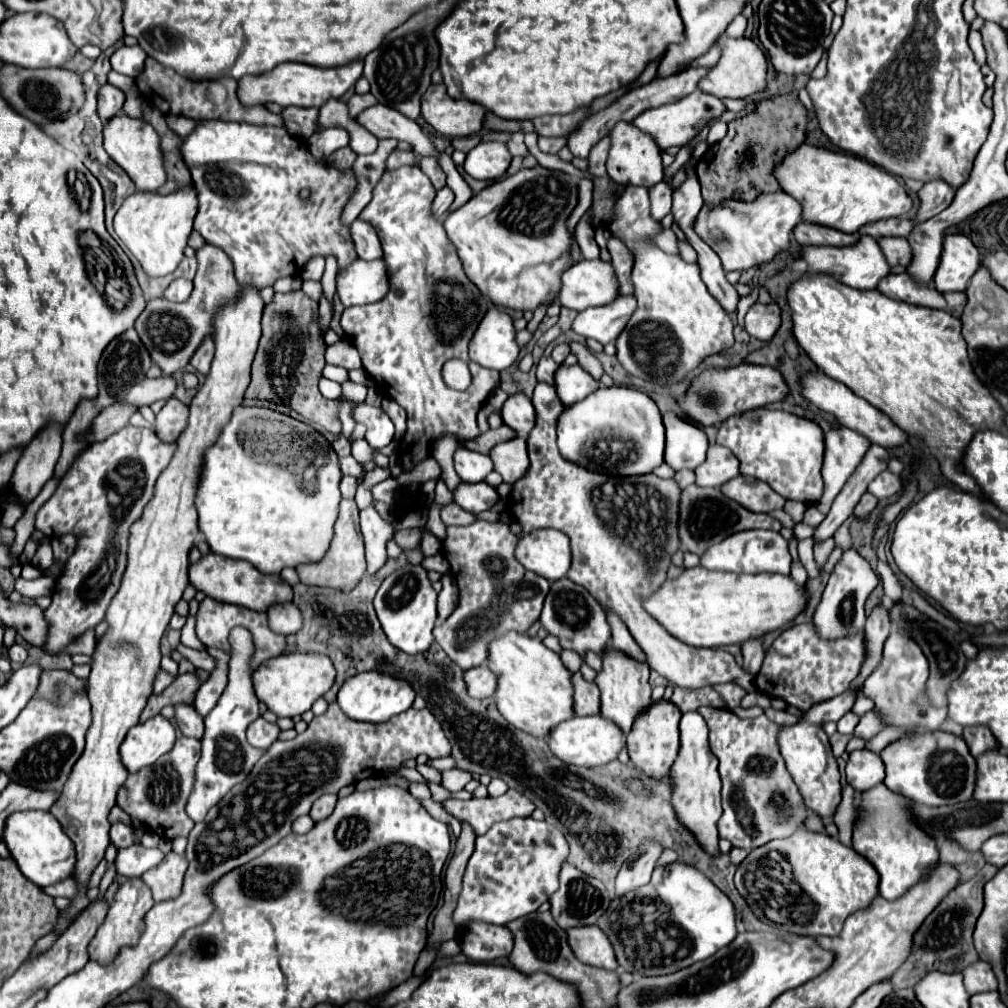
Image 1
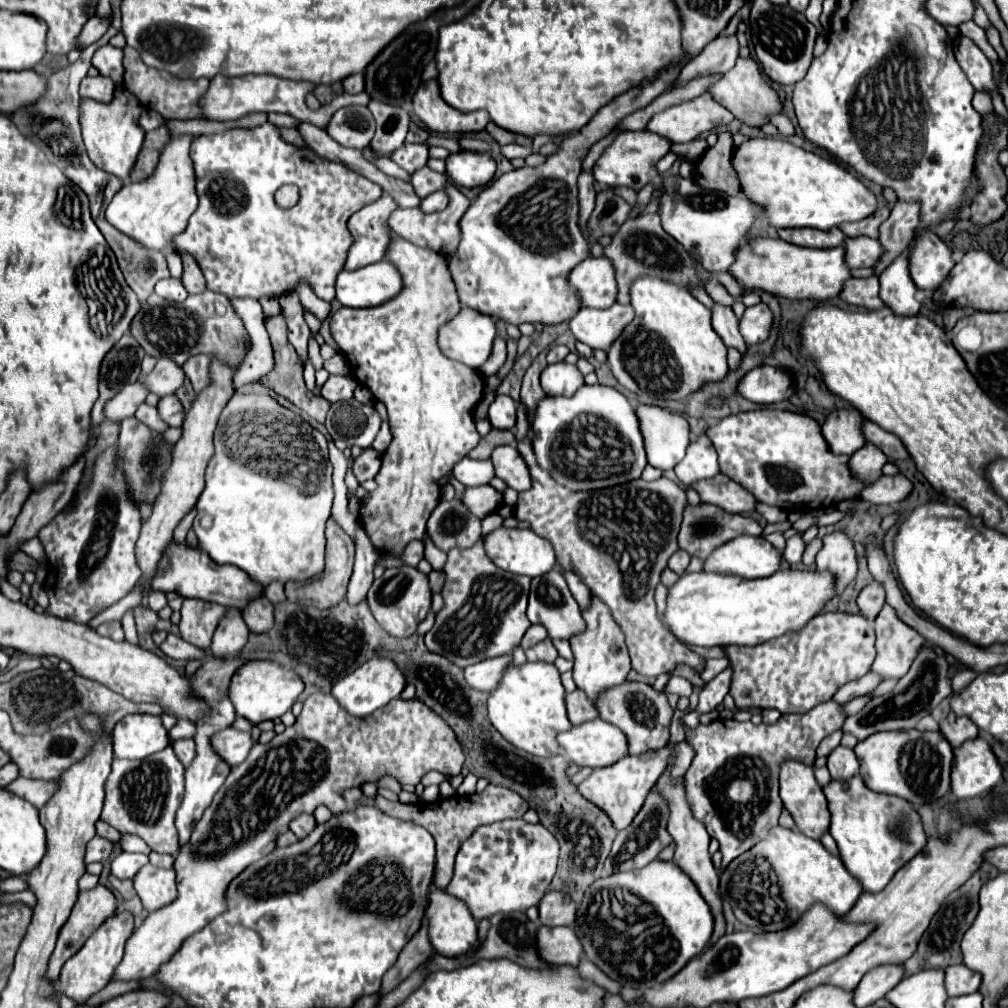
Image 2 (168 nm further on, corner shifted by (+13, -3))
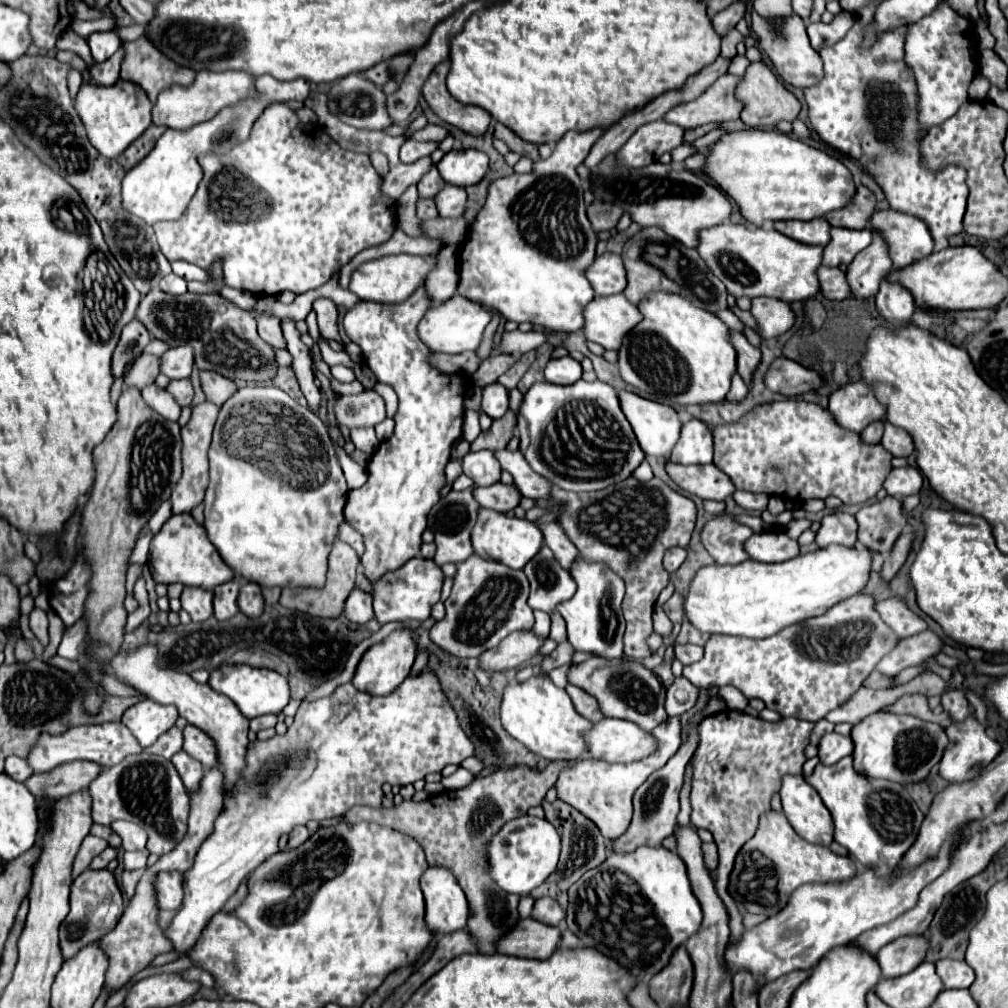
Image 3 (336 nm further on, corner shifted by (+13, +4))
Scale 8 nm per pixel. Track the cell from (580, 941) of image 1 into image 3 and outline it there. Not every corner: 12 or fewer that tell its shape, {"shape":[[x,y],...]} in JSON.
{"shape":[[532,917],[498,939],[496,953],[548,959],[560,929]]}

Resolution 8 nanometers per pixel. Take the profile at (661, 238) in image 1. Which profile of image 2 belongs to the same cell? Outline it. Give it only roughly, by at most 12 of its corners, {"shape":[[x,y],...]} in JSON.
{"shape":[[656,212],[626,220],[604,246],[630,302],[640,274],[702,284]]}

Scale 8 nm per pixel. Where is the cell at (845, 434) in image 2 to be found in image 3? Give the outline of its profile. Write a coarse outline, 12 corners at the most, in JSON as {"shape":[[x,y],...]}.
{"shape":[[864,379],[836,389],[828,409],[856,433],[886,415]]}

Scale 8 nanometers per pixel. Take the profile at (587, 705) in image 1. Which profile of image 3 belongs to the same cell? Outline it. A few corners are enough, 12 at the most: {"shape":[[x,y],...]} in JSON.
{"shape":[[566,687],[576,711],[598,723],[604,719],[598,701],[584,689]]}

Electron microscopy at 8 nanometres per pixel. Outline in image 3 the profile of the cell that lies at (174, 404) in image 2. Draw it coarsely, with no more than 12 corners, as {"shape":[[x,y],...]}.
{"shape":[[190,379],[168,385],[180,407],[192,403],[194,389]]}

